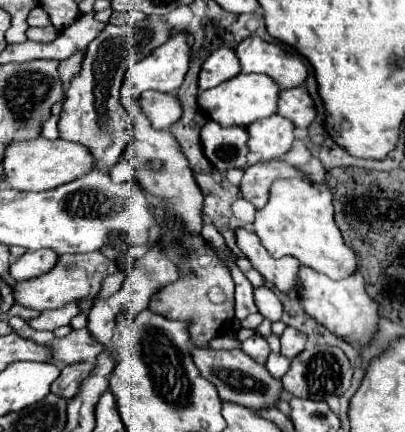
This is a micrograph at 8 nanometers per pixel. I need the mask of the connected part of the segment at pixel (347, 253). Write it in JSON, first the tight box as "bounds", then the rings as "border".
{"bounds":[255,179,357,279],"border":[[[281,179],[273,183],[269,203],[257,211],[255,233],[275,259],[291,255],[299,259],[301,265],[329,275],[331,279],[345,279],[357,271],[355,253],[345,245],[343,235],[333,221],[331,191],[327,185],[301,179]]]}

